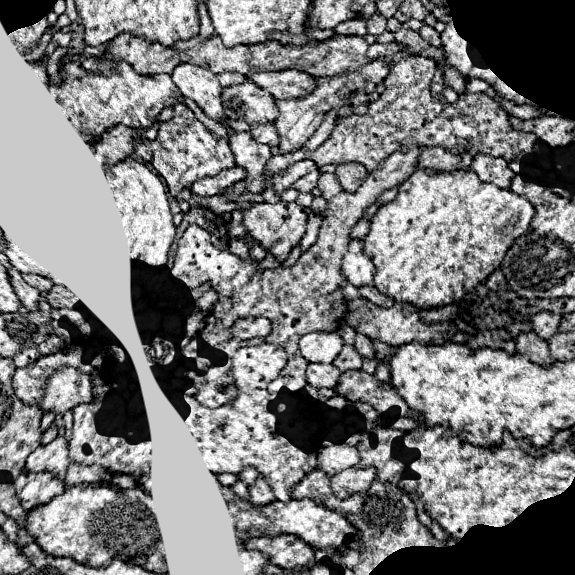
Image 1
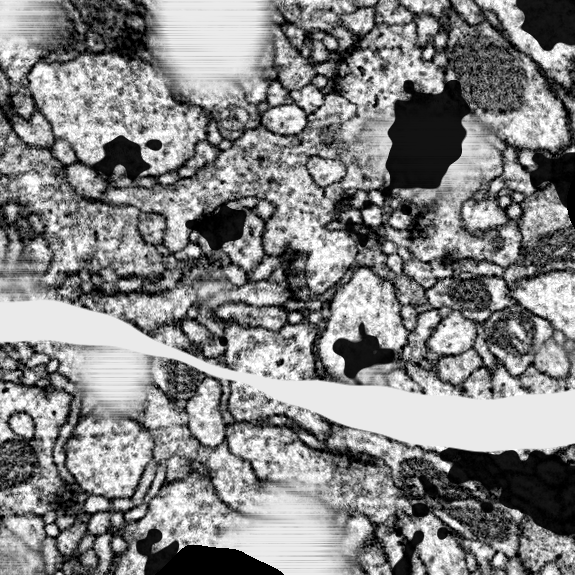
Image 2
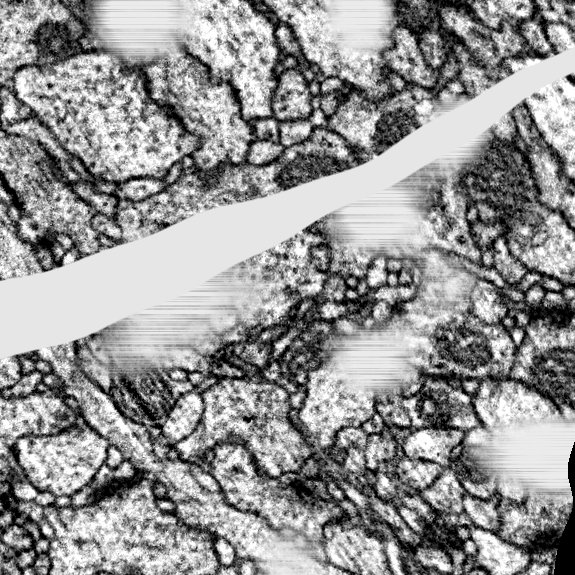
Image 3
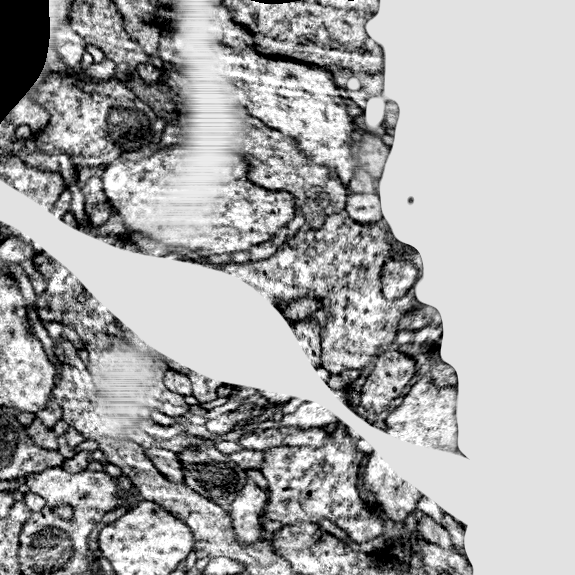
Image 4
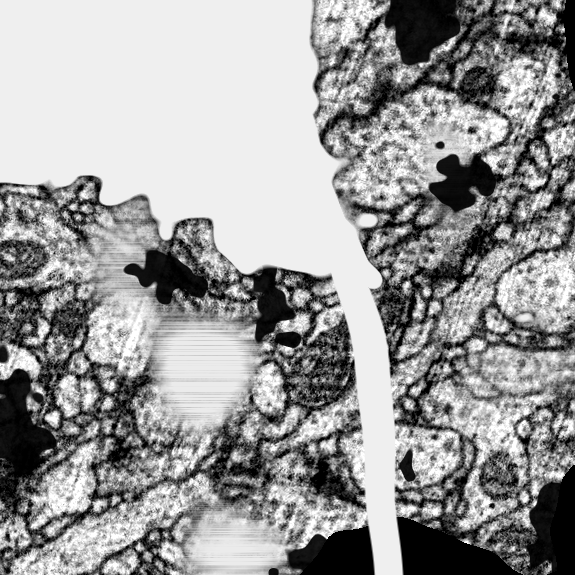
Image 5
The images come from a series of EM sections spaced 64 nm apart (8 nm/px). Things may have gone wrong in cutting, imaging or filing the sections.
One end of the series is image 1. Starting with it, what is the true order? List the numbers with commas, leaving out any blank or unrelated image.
1, 2, 4, 3, 5

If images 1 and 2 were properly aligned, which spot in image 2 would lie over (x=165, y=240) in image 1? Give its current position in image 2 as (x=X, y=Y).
(x=348, y=290)

